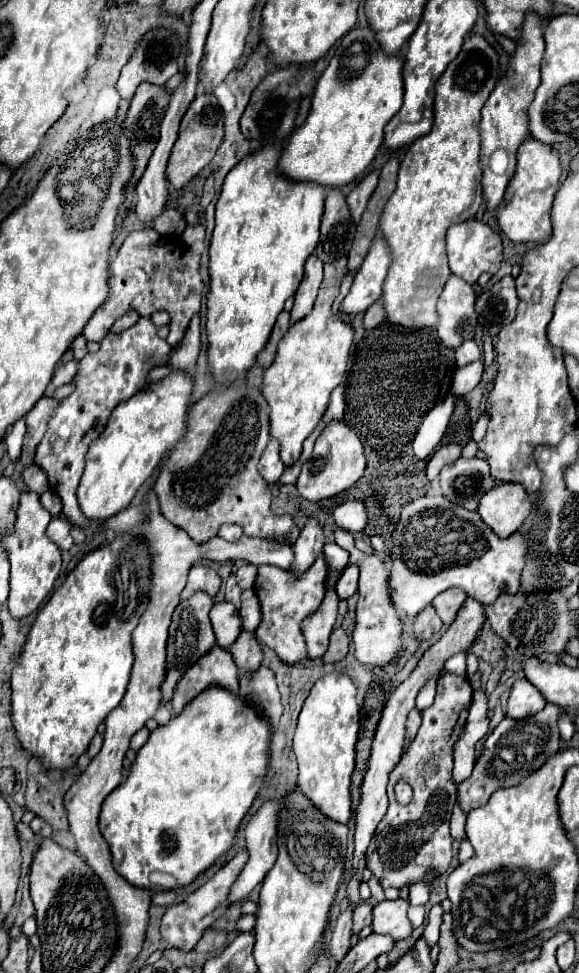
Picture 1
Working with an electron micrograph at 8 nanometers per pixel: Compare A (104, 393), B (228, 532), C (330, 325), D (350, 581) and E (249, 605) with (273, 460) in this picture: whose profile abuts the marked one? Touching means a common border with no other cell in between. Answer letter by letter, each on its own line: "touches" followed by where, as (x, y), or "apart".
A: apart
B: apart
C: touches (279, 451)
D: apart
E: apart

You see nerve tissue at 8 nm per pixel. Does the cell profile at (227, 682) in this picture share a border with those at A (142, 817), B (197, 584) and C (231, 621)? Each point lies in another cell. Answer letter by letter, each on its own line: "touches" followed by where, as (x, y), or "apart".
A: touches (202, 692)
B: apart
C: touches (221, 647)

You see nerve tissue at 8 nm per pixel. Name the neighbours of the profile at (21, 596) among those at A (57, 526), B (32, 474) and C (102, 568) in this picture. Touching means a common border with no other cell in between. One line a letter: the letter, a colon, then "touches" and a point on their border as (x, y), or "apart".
A: touches (52, 540)
B: touches (33, 493)
C: touches (46, 598)

